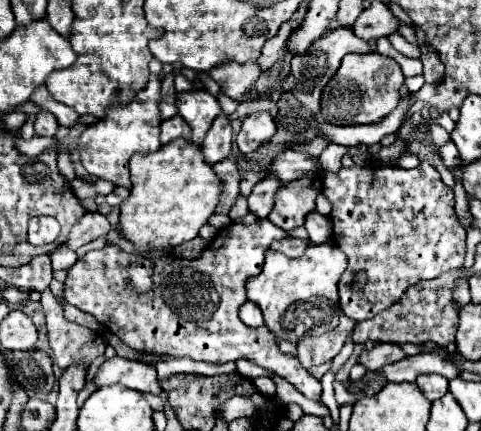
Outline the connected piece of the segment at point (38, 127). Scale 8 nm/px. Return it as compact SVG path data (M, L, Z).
M39 110L35 114L35 124L33 126L35 126L35 134L37 136L49 136L49 138L53 138L57 128L59 128L57 118L47 110Z

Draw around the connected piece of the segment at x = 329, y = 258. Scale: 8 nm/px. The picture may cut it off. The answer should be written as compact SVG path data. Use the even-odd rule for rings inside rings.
M331 242L309 246L301 258L287 258L285 254L267 250L263 272L247 282L247 298L261 308L267 328L279 340L297 342L305 336L321 336L339 324L337 284L345 268L347 256Z

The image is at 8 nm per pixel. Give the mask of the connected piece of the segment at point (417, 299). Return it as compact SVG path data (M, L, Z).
M451 270L449 274L441 274L433 280L419 282L417 286L411 286L407 294L393 304L389 310L377 314L373 320L359 322L353 332L355 344L365 344L367 340L381 340L381 342L395 342L395 344L425 344L435 342L443 348L453 346L455 332L457 332L457 310L451 304L451 292L455 286L455 278L459 278L463 270Z

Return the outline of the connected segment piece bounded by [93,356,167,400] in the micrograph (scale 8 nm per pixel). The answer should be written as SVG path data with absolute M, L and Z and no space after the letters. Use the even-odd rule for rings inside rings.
M121 356L109 358L105 364L101 364L97 374L93 376L93 384L97 388L121 384L125 388L131 388L131 390L137 390L137 392L157 394L159 398L167 400L167 394L157 384L157 368L153 364L127 360L127 358L121 358Z

